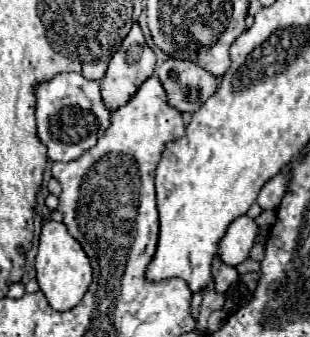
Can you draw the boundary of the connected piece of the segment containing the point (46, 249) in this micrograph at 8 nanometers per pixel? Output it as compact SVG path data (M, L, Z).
M49 220L43 224L41 236L39 236L39 252L35 258L35 272L37 272L37 282L39 282L41 292L45 294L49 306L57 312L75 308L81 302L83 294L87 292L91 284L89 258L85 256L79 242L73 236L69 236L63 222Z

